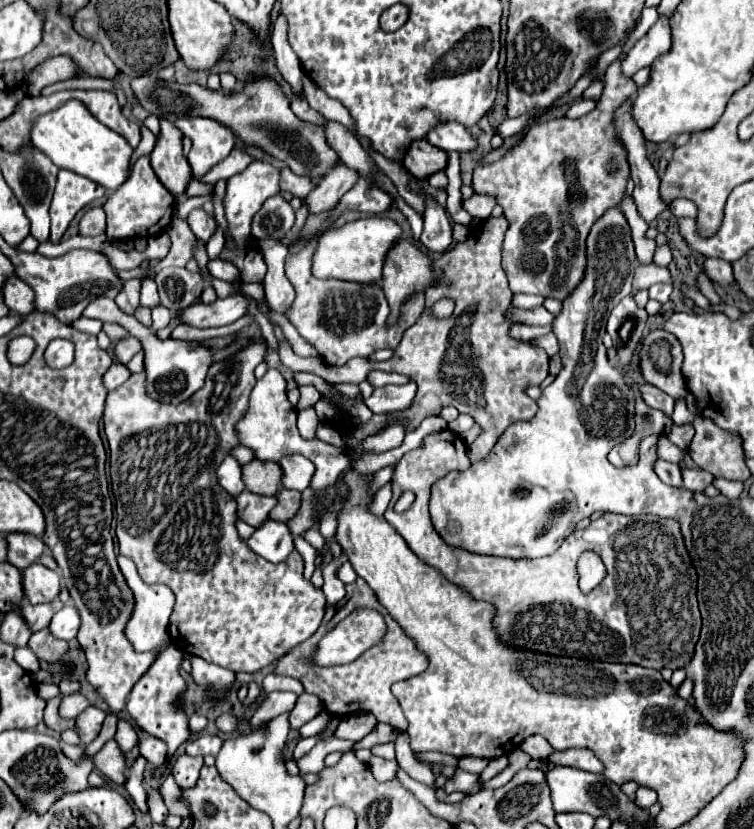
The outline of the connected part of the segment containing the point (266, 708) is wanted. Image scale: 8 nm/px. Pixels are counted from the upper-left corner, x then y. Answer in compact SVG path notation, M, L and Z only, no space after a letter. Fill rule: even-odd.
M272 691L268 693L266 701L256 709L252 717L252 727L258 727L262 721L270 721L272 717L278 717L280 713L288 713L294 709L298 695L292 691Z

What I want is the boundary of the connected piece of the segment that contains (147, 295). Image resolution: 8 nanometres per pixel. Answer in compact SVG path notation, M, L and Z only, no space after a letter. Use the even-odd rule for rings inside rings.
M142 279L140 303L142 303L144 307L156 307L156 305L158 305L158 291L156 291L154 279Z

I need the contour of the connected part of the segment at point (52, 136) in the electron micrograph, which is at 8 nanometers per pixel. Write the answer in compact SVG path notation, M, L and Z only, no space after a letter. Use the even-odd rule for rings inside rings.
M68 101L60 109L38 117L32 127L32 143L60 169L88 177L108 191L116 191L130 175L130 157L134 149L124 137L102 125L80 101Z

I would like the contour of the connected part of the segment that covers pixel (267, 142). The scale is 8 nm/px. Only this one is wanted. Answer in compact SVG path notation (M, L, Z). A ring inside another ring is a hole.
M152 75L132 79L132 89L148 113L168 121L192 115L216 117L218 121L224 121L244 143L268 151L272 157L288 163L294 173L310 175L314 181L320 181L338 161L336 153L332 153L324 141L322 127L300 121L292 113L282 89L272 79L260 79L256 85L248 85L248 89L232 95L222 95L222 91L210 91L200 85L180 85L176 81L168 83Z

